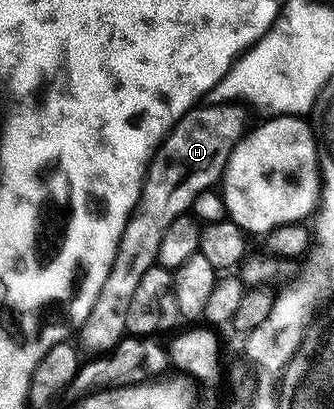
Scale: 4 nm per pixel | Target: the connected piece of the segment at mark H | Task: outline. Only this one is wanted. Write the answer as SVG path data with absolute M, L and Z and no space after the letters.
M239 102L200 103L171 127L155 149L155 155L147 165L139 201L117 242L113 266L109 266L109 274L101 285L101 294L97 294L97 302L93 302L93 310L89 310L89 318L85 318L77 332L77 336L83 339L82 347L87 347L88 353L105 353L117 347L128 335L125 317L129 315L129 302L141 277L156 267L165 230L169 230L173 218L184 215L190 209L199 192L214 189L220 183L229 154L233 154L237 142L248 131L247 112L243 108L246 107Z

